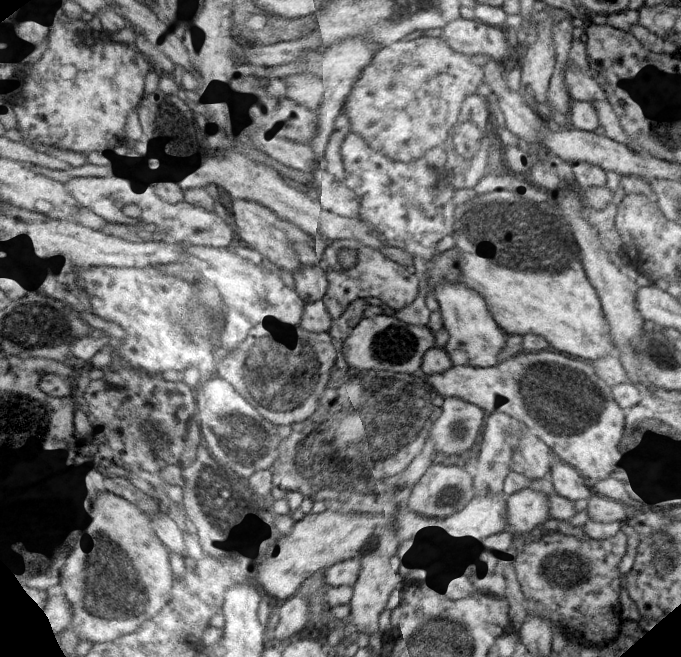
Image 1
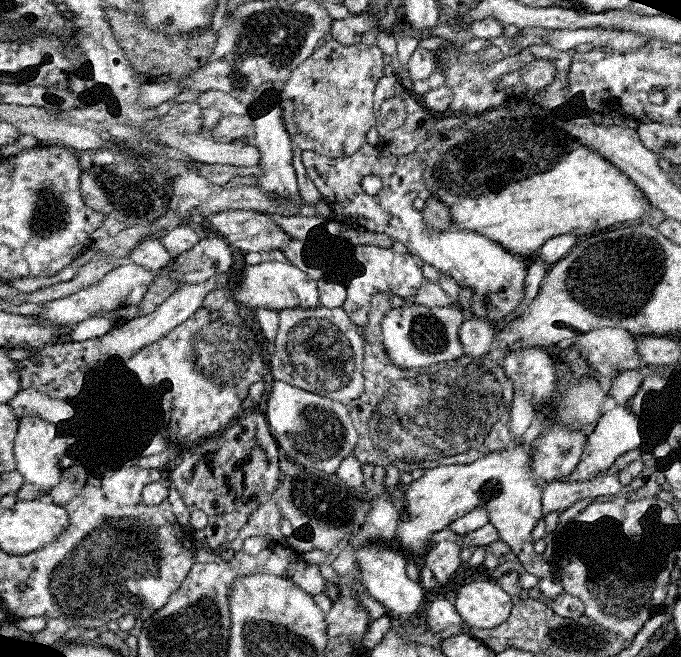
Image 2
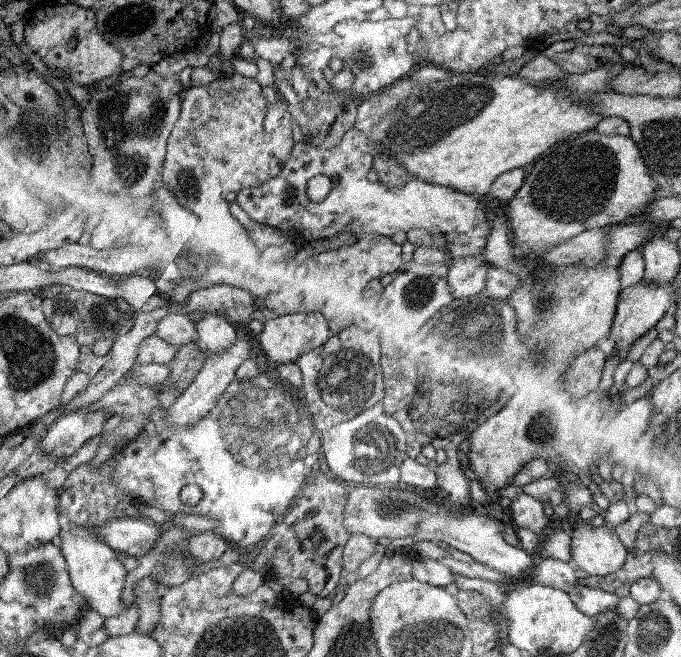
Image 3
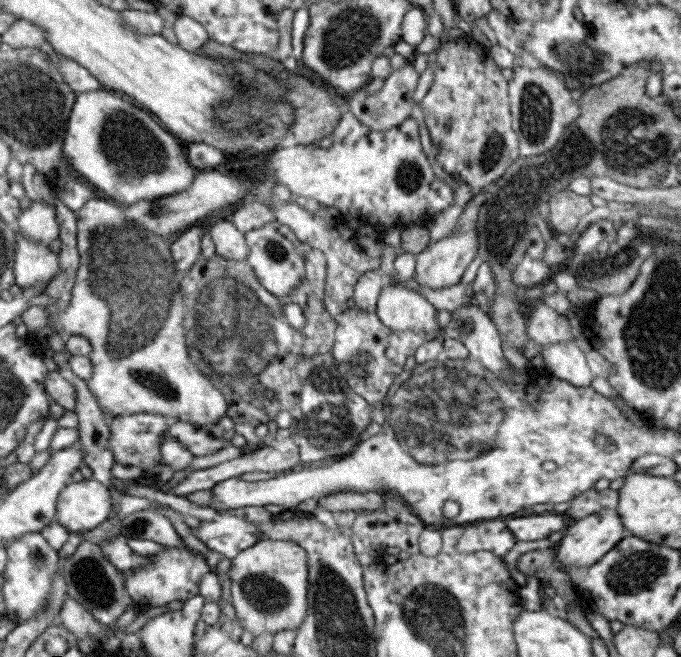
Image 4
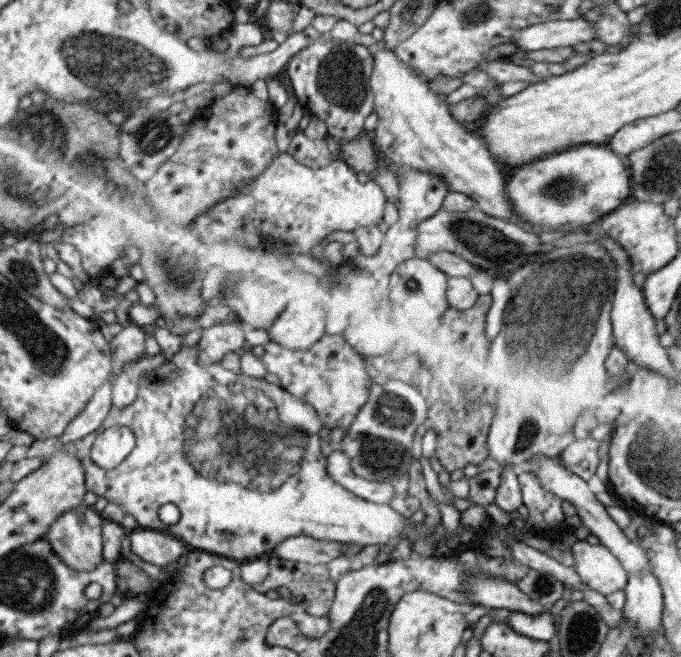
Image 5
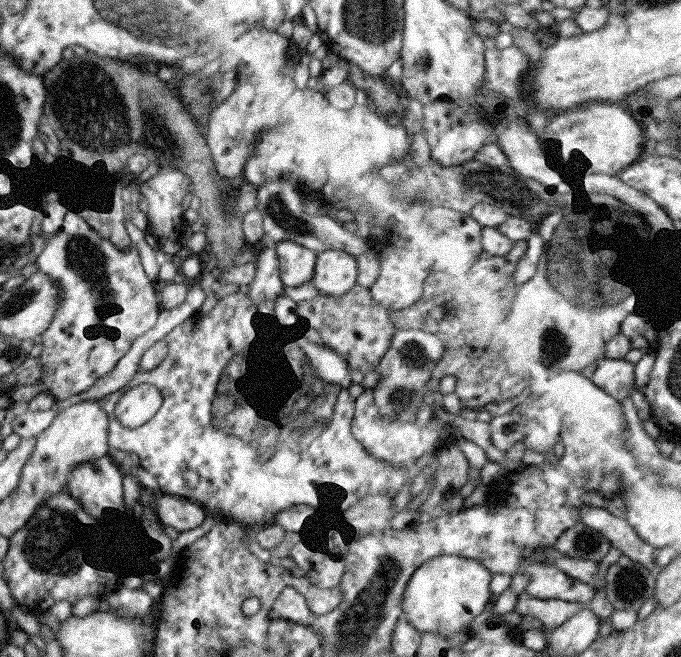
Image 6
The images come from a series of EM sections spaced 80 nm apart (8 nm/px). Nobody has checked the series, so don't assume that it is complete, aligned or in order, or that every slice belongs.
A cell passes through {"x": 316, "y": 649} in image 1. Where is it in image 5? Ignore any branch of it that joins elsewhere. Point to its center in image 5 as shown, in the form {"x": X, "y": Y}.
{"x": 596, "y": 565}

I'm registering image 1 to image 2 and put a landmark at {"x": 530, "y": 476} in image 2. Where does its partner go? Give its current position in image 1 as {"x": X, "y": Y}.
{"x": 405, "y": 511}

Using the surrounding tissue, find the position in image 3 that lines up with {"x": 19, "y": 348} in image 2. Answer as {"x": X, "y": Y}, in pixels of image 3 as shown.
{"x": 48, "y": 478}

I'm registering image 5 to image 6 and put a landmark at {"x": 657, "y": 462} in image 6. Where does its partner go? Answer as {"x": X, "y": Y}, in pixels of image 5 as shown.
{"x": 622, "y": 534}

